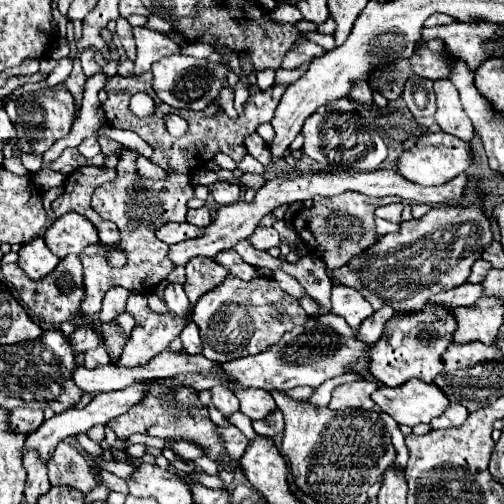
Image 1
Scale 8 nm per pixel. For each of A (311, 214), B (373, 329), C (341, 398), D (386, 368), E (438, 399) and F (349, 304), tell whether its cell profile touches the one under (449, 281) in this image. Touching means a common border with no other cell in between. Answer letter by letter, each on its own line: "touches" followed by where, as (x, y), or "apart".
A: touches (355, 255)
B: touches (391, 307)
C: apart
D: touches (417, 310)
E: apart
F: touches (359, 293)

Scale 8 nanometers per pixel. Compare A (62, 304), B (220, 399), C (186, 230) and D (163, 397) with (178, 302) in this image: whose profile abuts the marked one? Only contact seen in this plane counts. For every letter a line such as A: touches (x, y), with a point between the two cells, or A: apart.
A: apart
B: apart
C: apart
D: apart

